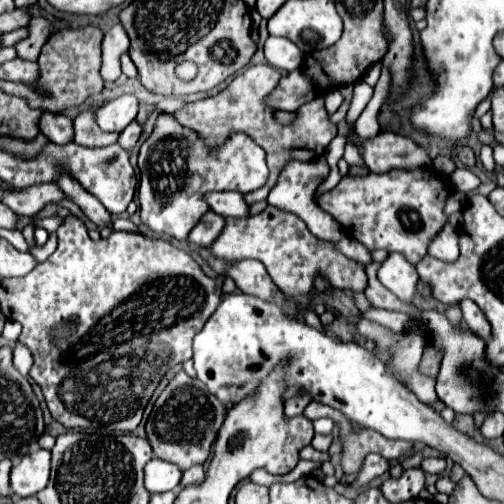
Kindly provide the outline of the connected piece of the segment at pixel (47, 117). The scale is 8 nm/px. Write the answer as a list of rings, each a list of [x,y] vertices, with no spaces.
[[[44,112],[44,116],[40,118],[40,130],[54,144],[68,144],[74,138],[72,118],[64,116],[64,114]]]

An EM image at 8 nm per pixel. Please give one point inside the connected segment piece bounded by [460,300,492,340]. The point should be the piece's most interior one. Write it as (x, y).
(473, 316)

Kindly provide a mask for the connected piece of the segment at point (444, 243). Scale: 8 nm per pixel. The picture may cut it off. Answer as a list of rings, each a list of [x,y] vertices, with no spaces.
[[[446,224],[446,228],[442,228],[440,236],[436,236],[432,240],[434,244],[430,244],[430,256],[444,260],[444,262],[454,262],[460,254],[460,244],[458,244],[458,232]]]

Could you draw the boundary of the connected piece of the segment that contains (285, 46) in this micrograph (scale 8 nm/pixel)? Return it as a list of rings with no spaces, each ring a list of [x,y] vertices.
[[[268,38],[264,44],[264,56],[268,64],[272,64],[278,70],[298,70],[304,66],[304,52],[292,44],[288,38]]]

